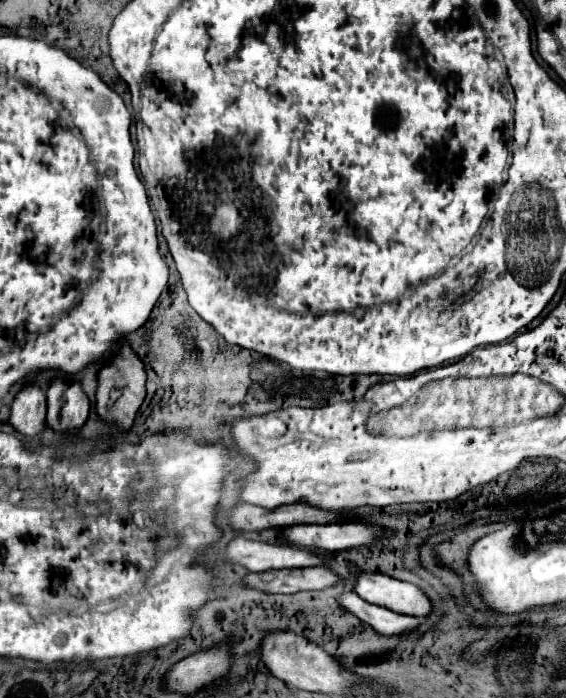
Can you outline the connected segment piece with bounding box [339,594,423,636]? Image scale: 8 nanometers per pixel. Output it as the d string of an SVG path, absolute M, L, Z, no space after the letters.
M357 594L341 596L339 604L343 610L355 614L359 620L367 622L369 626L373 626L383 636L399 636L399 634L417 630L423 624L419 618L397 614L397 612L391 612L389 608L369 604L365 600L361 600Z

